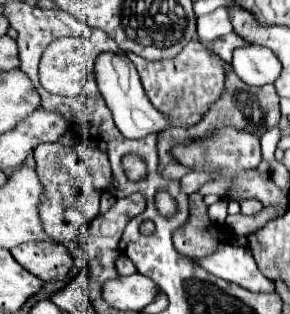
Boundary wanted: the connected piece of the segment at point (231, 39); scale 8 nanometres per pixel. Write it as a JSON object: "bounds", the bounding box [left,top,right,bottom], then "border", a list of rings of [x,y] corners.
{"bounds":[209,32,245,62],"border":[[[231,32],[231,34],[227,34],[227,36],[223,36],[223,38],[217,38],[215,42],[211,42],[211,44],[209,44],[209,50],[215,52],[217,56],[221,56],[225,62],[231,62],[231,52],[233,52],[233,48],[243,46],[243,44],[245,44],[245,40],[243,40],[241,36],[237,36],[235,32]]]}

